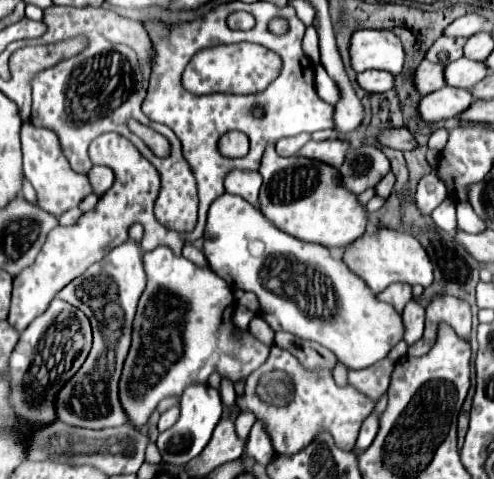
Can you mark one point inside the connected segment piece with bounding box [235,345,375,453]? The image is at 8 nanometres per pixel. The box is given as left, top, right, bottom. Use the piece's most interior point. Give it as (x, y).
(319, 404)

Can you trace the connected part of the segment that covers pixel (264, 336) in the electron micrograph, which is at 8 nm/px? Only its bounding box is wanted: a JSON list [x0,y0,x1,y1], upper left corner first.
[249,317,275,345]

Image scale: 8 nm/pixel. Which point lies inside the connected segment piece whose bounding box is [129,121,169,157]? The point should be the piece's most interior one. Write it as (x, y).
(160, 145)

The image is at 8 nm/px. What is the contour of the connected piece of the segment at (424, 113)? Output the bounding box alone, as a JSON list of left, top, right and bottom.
[419,87,473,123]

